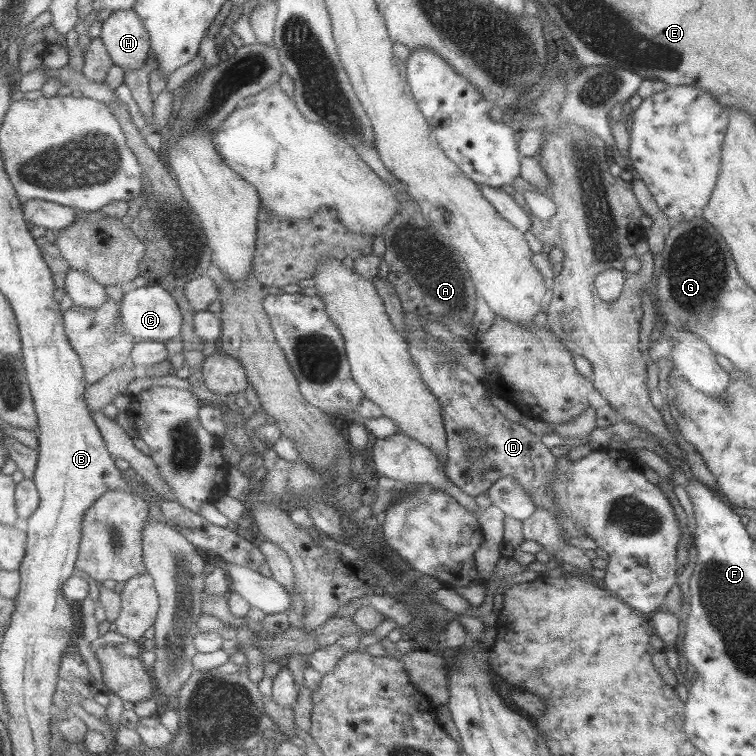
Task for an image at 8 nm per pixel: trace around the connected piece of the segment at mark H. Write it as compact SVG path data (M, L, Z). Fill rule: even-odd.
M134 10L113 12L102 24L100 38L114 65L125 72L143 69L152 50L150 33Z

